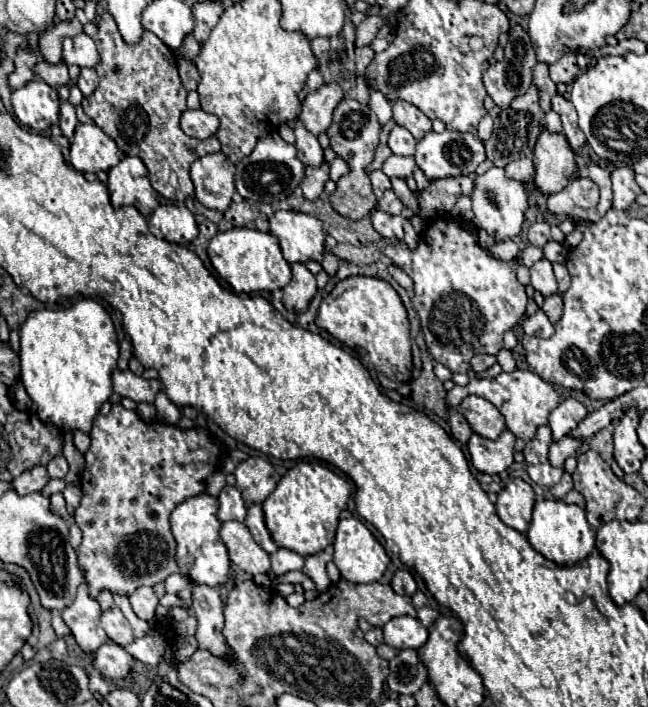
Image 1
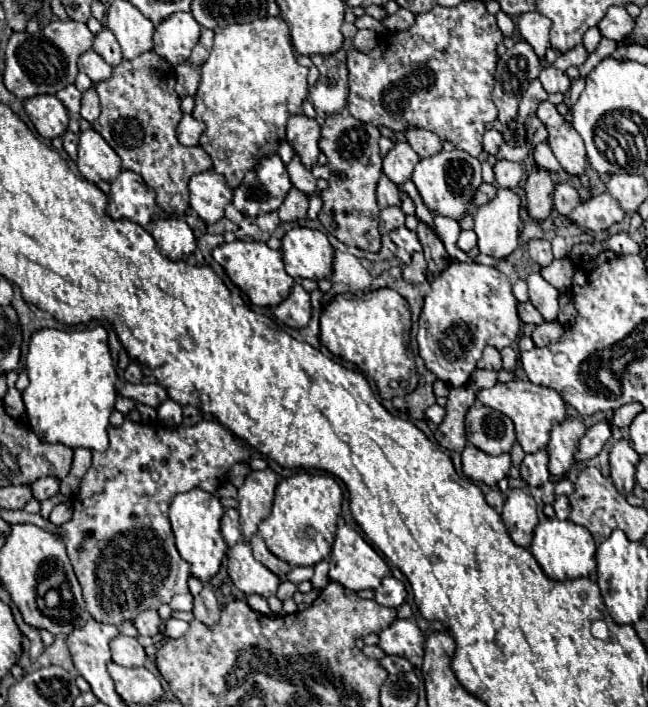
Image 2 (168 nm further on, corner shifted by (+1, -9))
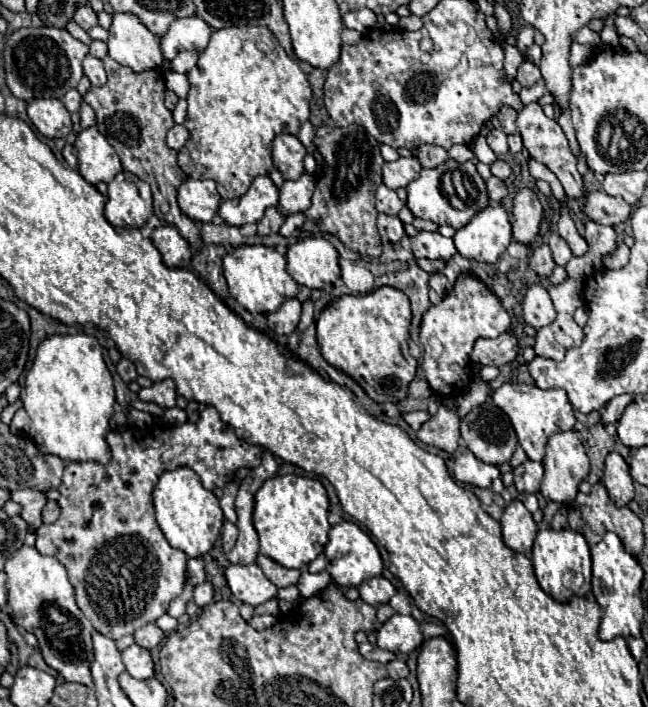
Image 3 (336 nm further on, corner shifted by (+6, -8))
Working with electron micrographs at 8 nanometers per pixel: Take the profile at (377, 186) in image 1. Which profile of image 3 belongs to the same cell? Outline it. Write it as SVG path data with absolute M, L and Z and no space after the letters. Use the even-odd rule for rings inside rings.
M380 184L376 190L376 208L378 212L384 212L384 214L398 214L402 208L402 202L398 200L394 190Z

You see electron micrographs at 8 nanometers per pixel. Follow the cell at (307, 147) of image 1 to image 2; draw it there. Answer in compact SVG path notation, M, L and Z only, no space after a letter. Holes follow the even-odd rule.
M293 157L293 161L287 165L287 173L289 173L289 179L291 179L293 187L303 191L307 197L317 193L317 179L311 175L309 169L305 169L301 165L299 157Z

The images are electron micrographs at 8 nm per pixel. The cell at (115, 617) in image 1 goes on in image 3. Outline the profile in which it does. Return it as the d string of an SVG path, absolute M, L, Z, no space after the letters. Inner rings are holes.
M132 644L126 650L122 650L122 662L126 666L126 672L132 674L134 678L152 678L154 676L154 662L152 656L146 648Z

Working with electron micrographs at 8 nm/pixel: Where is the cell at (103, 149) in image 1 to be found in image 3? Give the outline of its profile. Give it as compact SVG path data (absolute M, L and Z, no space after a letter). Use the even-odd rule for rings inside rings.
M94 126L82 130L74 146L78 150L78 172L86 182L108 184L122 170L118 154Z

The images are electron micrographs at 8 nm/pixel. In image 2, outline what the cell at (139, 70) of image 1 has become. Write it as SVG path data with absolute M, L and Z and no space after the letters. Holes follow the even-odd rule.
M147 51L139 55L133 61L123 59L117 67L113 67L113 75L107 81L101 81L95 85L95 91L101 101L101 115L93 123L93 129L115 149L115 153L121 157L121 167L135 171L143 177L143 181L157 193L157 205L169 213L183 217L189 209L189 191L187 183L195 173L203 173L211 169L211 157L201 147L183 147L177 137L175 129L183 117L181 111L181 99L175 93L175 71L173 67L159 57L155 51ZM181 197L181 203L177 207L171 207L171 199Z

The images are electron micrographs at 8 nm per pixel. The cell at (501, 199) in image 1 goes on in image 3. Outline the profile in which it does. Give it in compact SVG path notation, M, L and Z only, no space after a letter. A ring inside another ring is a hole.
M502 204L486 206L456 232L456 250L476 262L496 262L512 240L512 226Z

